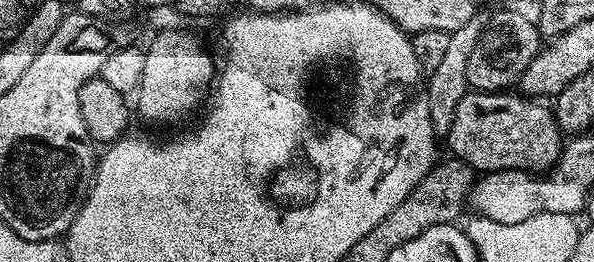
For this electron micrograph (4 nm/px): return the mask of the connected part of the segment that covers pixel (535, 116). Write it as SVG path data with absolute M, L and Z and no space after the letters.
M469 92L462 96L458 108L454 108L454 120L450 124L446 141L455 157L460 158L476 172L494 170L531 170L547 172L560 159L562 131L556 124L555 113L543 106L543 101L533 100L513 92Z

